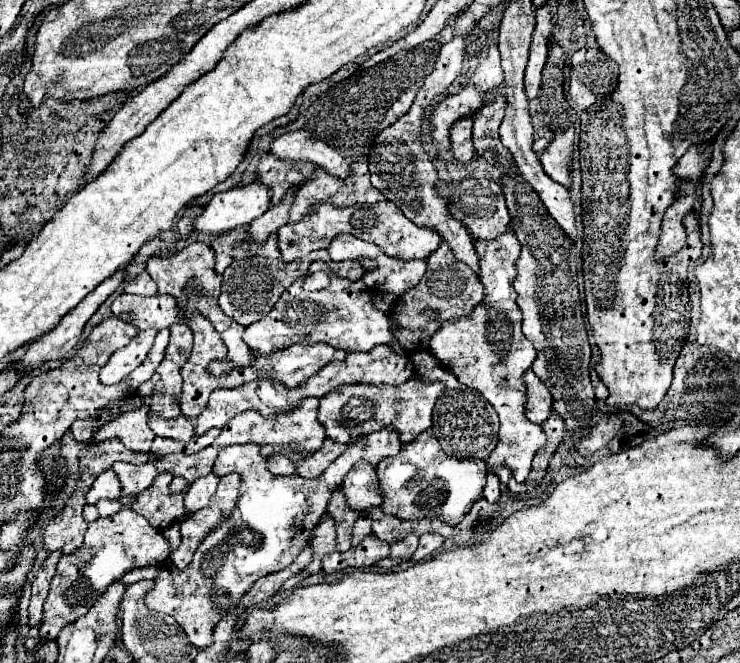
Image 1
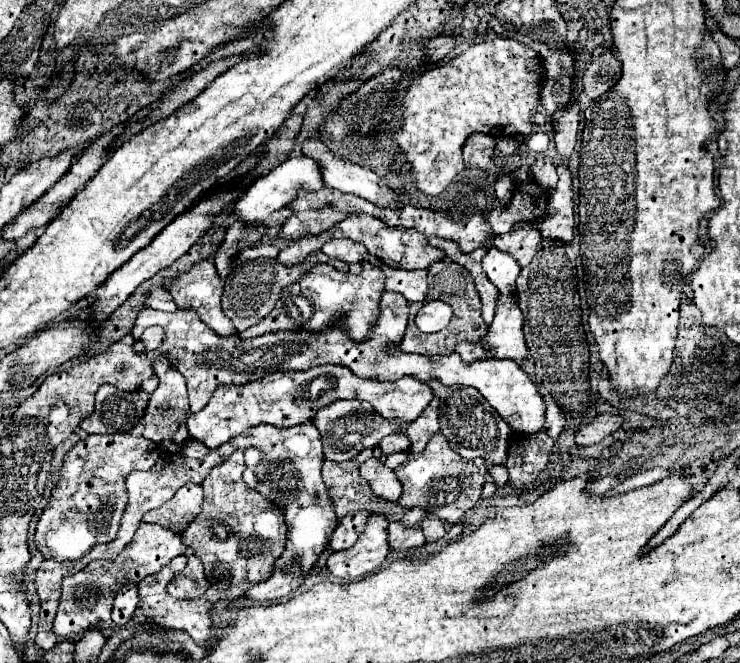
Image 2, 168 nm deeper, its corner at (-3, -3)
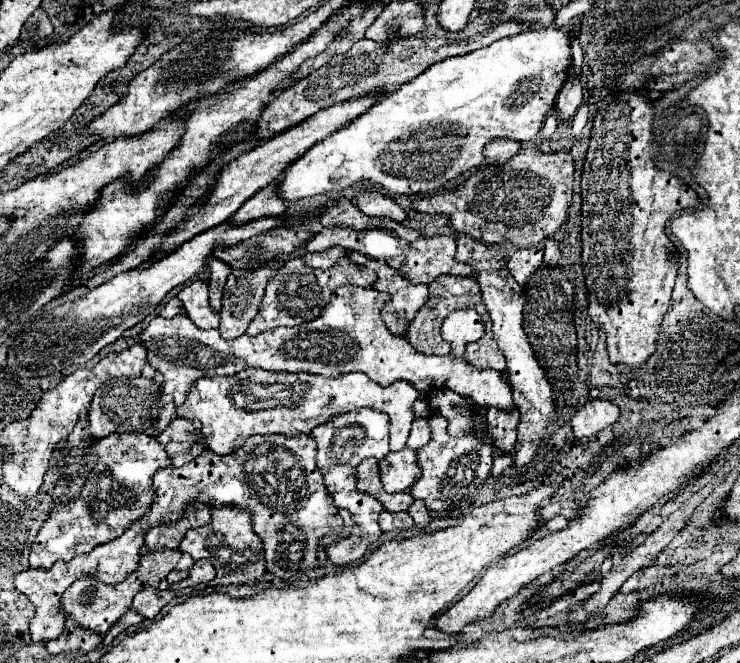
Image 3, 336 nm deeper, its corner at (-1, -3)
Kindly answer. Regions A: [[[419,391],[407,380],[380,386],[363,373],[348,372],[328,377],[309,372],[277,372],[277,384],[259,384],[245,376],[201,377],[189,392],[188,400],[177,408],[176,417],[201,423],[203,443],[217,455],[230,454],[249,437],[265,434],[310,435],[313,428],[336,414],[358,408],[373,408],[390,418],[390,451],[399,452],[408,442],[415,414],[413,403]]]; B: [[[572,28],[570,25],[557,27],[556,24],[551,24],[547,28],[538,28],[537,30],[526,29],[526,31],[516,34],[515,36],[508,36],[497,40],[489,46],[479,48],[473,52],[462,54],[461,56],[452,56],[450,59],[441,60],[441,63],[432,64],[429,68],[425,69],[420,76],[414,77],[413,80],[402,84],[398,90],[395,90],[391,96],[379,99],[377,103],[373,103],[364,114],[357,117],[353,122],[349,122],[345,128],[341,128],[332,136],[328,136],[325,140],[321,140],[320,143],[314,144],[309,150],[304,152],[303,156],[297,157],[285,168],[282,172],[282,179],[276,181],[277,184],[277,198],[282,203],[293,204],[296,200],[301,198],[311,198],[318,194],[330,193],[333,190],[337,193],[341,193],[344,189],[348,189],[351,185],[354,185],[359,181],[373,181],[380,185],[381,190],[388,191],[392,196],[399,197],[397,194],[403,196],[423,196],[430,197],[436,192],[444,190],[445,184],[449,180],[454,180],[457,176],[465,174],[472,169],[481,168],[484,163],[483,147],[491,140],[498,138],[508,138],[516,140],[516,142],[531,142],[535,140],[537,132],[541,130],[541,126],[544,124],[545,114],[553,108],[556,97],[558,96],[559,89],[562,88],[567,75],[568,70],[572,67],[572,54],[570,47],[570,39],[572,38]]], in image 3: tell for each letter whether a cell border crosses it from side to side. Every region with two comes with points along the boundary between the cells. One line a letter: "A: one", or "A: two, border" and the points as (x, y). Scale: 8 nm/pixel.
A: one
B: one

